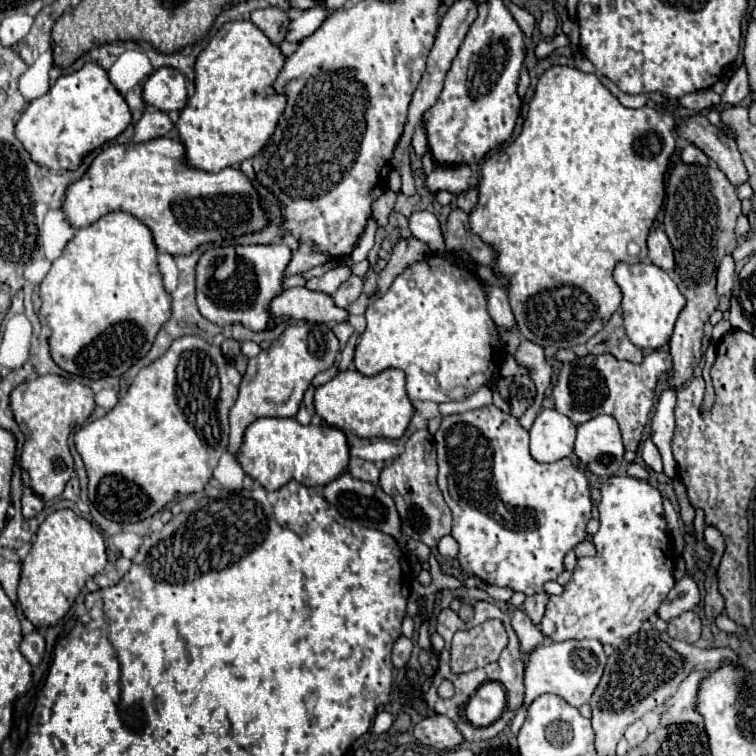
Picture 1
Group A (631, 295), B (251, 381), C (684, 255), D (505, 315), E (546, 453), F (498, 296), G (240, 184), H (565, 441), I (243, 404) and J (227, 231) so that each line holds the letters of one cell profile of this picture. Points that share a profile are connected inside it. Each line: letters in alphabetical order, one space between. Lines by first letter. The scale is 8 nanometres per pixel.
A
B I
C
D F
E H
G J

